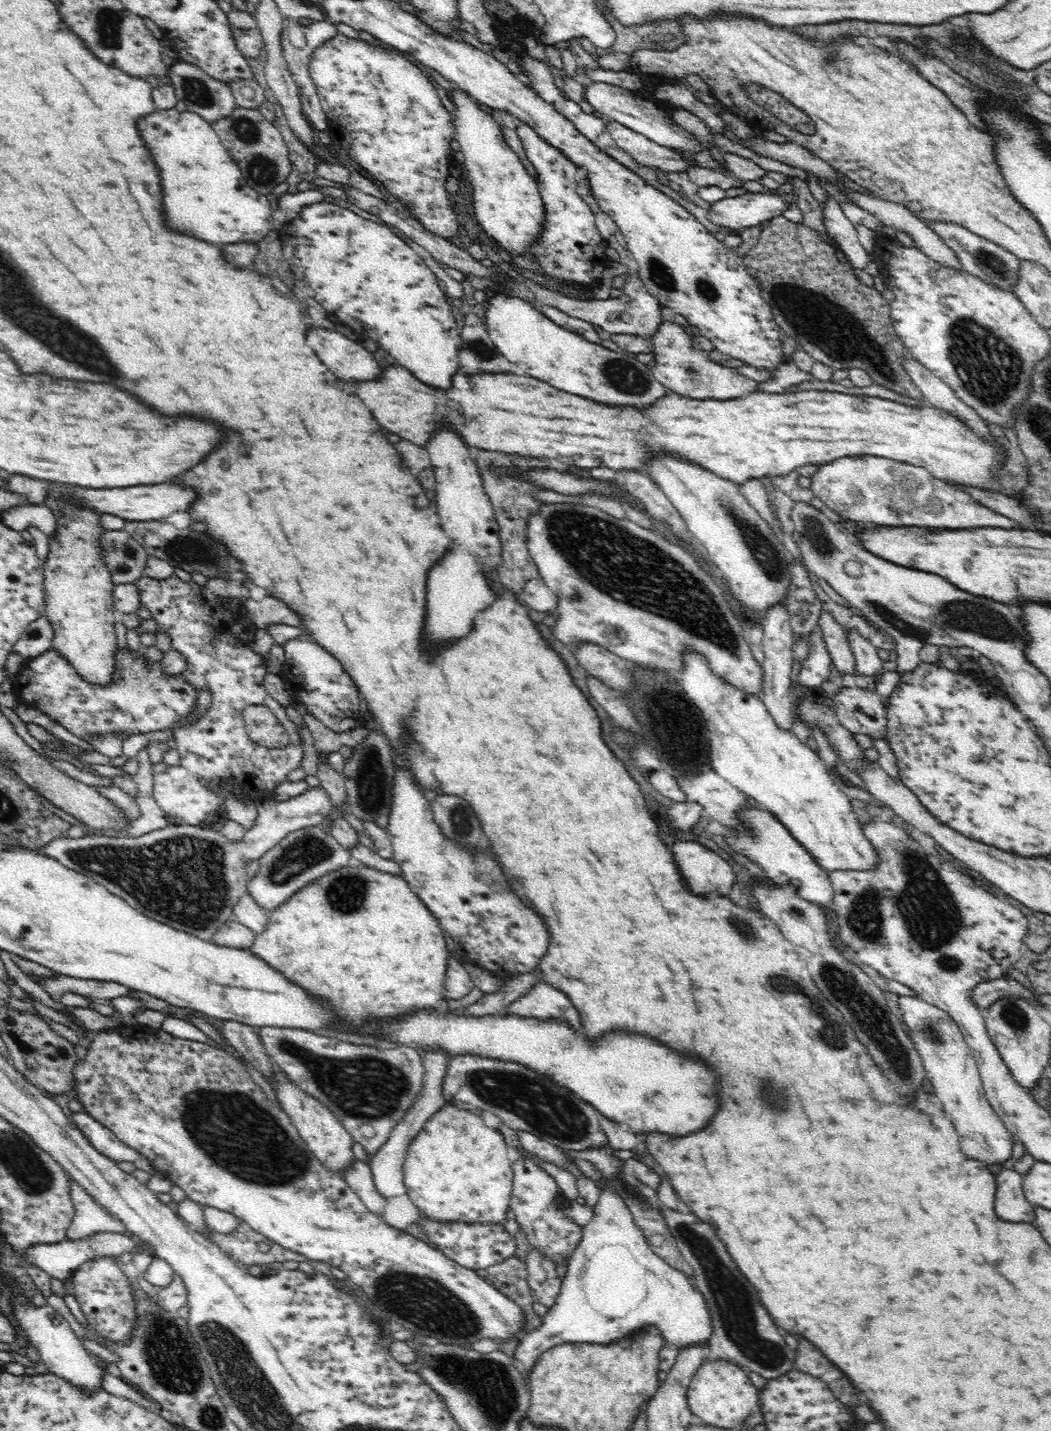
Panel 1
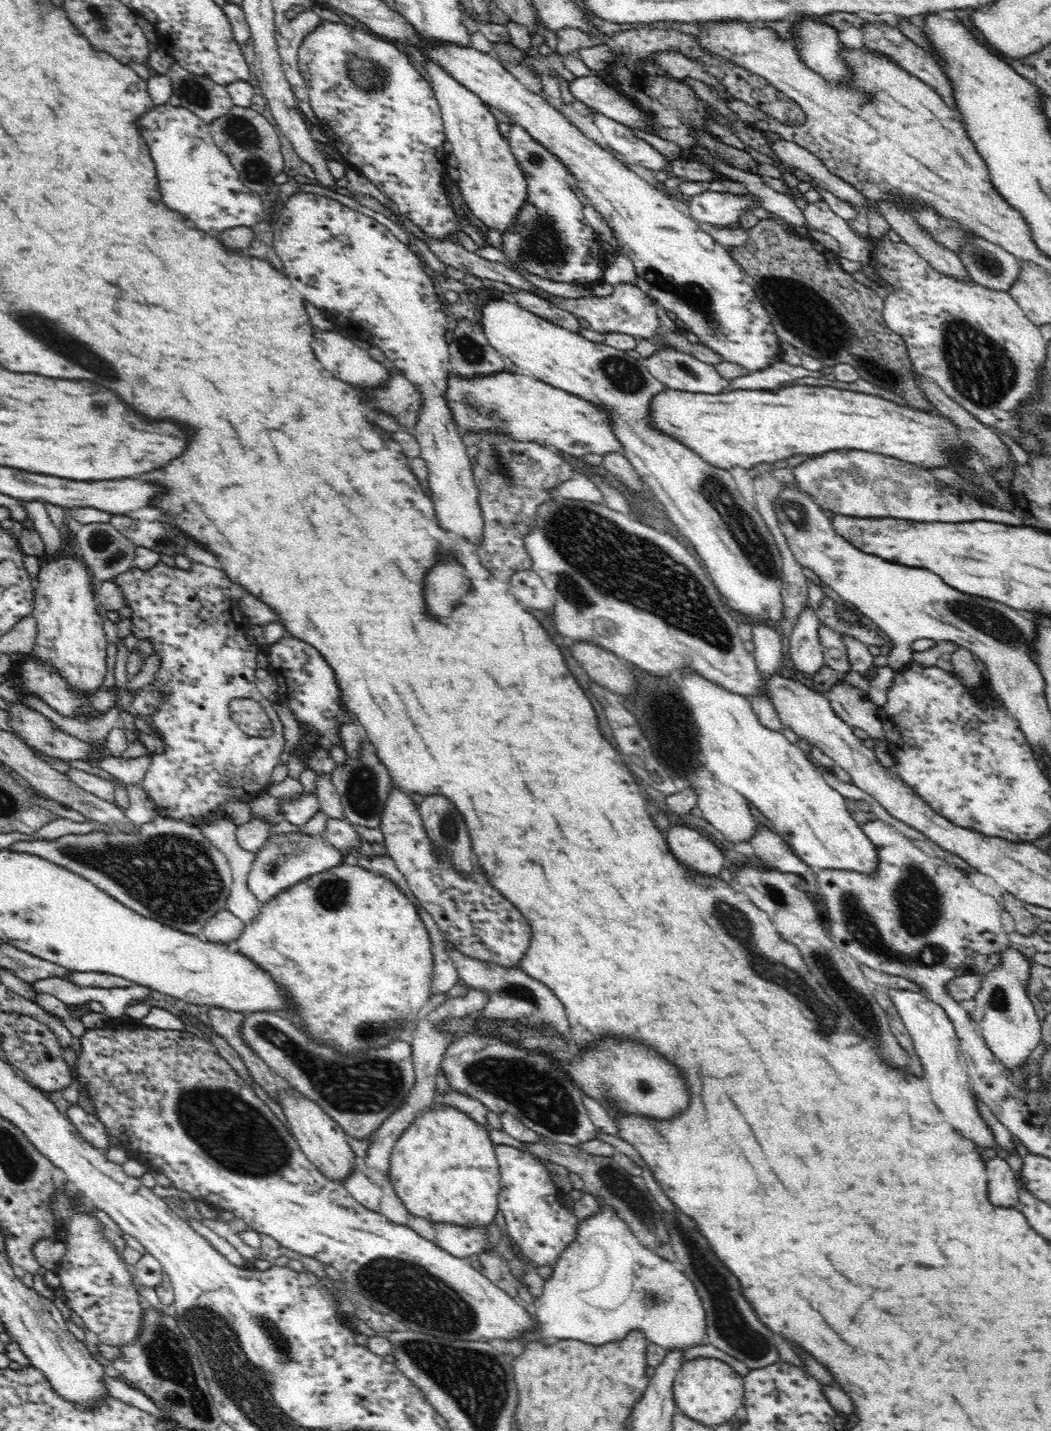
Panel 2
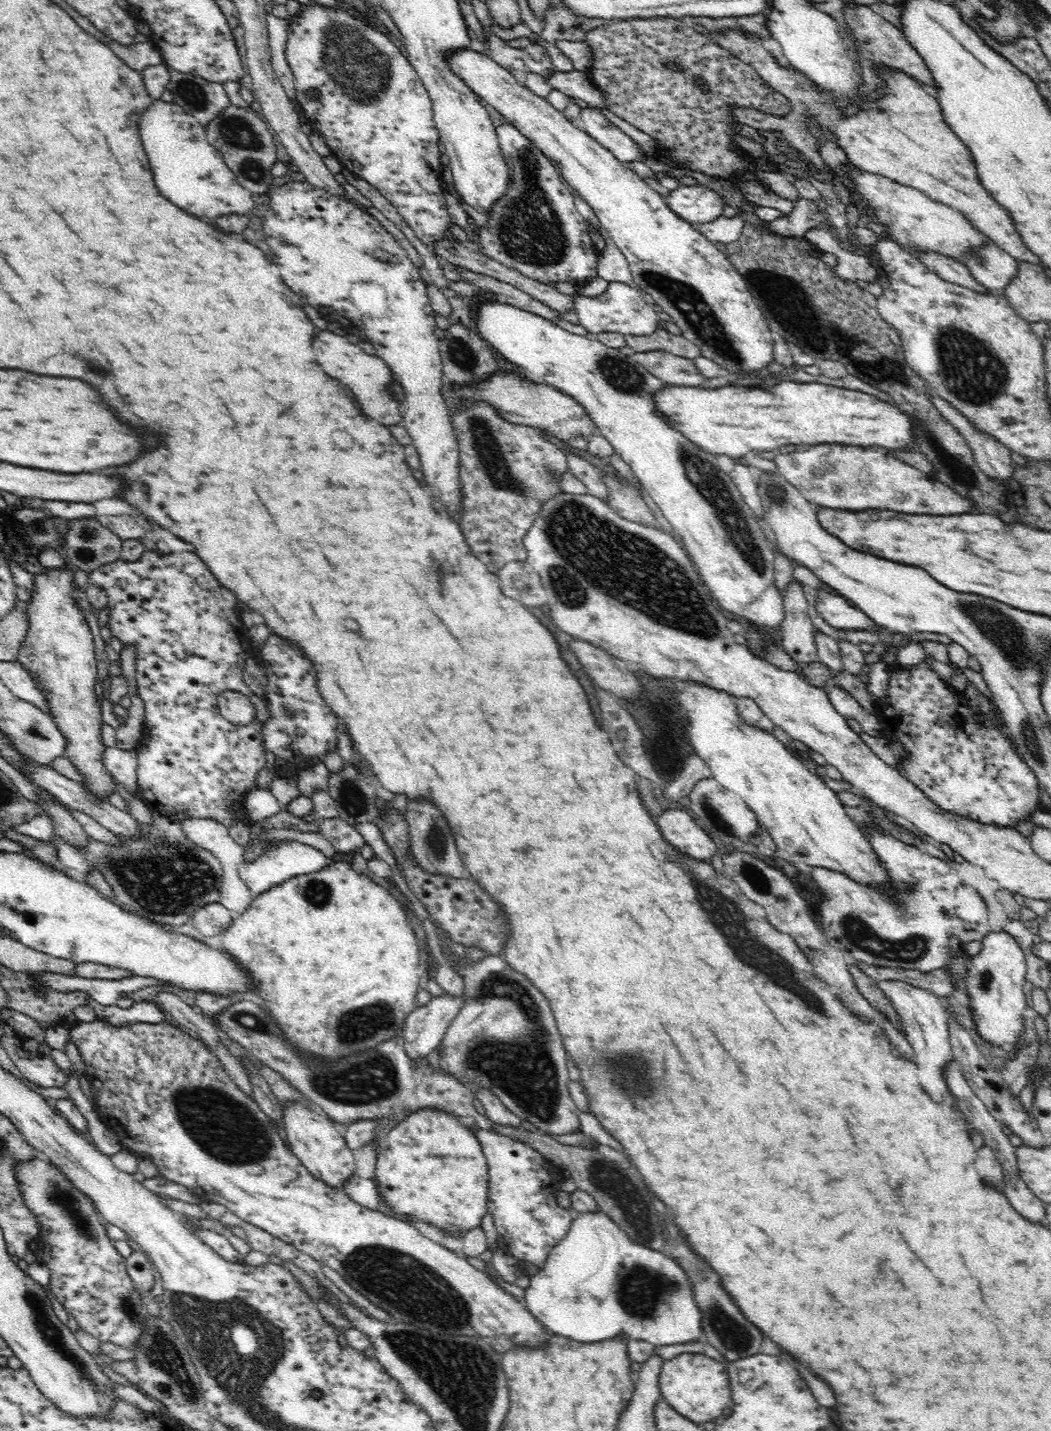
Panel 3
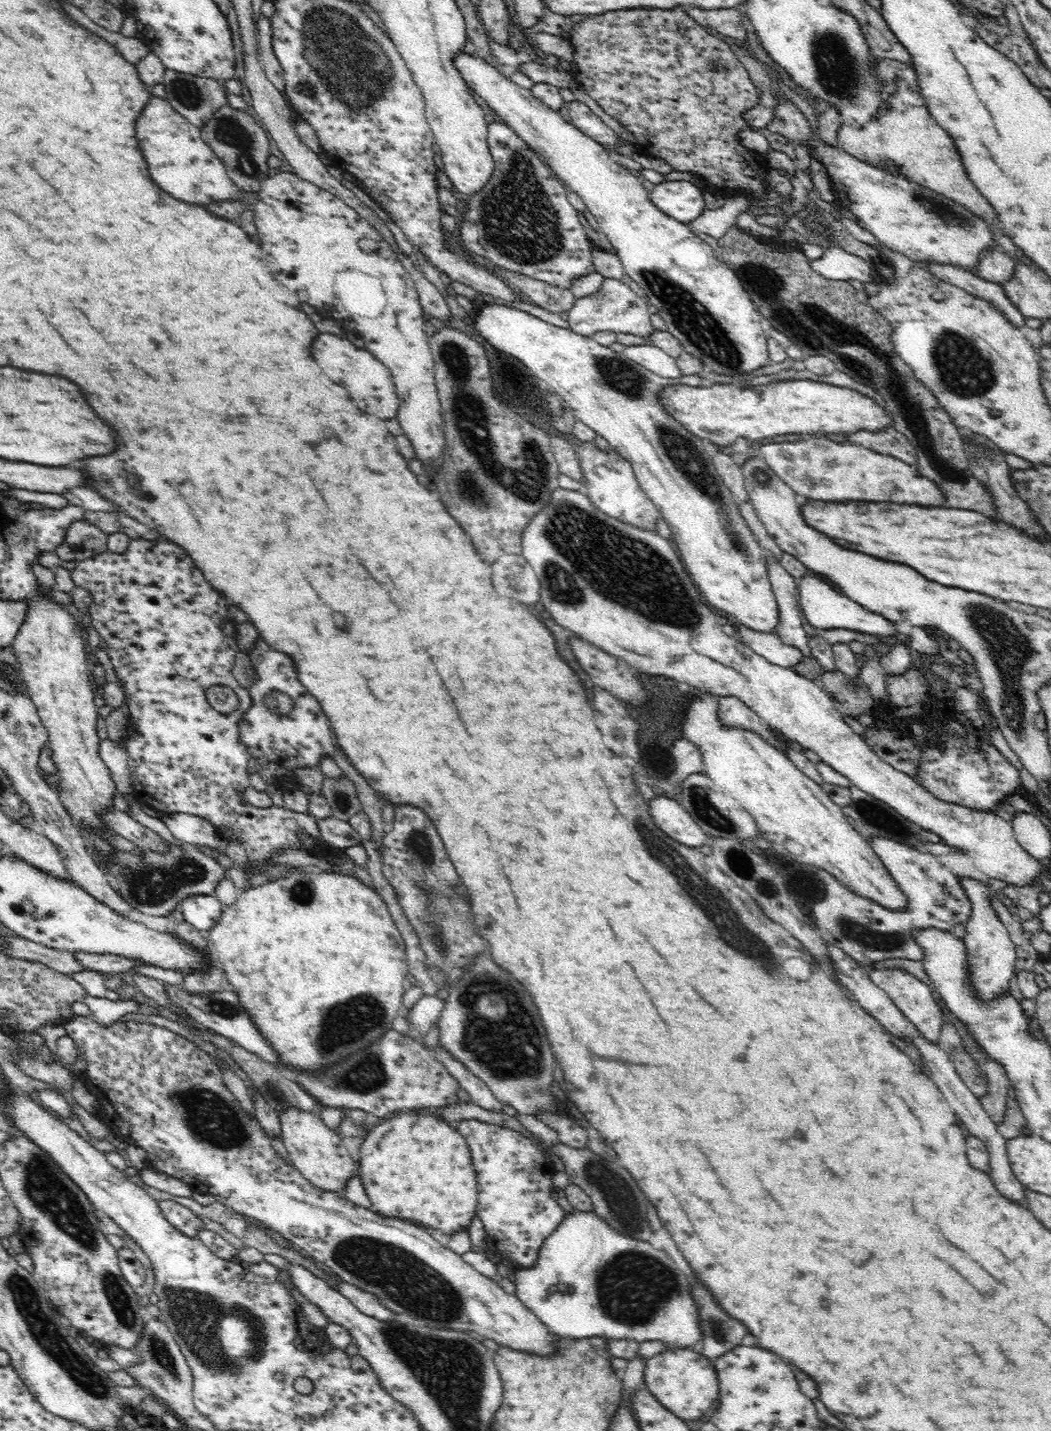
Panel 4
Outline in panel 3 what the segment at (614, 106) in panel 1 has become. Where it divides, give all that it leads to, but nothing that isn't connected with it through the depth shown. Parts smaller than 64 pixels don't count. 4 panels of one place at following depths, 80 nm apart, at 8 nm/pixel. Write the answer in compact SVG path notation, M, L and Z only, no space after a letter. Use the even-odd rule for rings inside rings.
M582 71L573 72L558 72L549 77L547 80L553 88L563 92L568 97L578 98L587 102L593 109L610 110L609 104L605 102L605 98L601 94L601 91L594 87L594 84L589 82L587 74L583 74Z

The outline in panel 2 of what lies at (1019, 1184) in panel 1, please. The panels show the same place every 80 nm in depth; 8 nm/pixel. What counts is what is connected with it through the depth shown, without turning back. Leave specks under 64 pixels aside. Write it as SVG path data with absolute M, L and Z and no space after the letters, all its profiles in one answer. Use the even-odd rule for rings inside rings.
M984 1155L989 1199L1002 1209L1016 1209L1019 1204L1018 1173L996 1155Z

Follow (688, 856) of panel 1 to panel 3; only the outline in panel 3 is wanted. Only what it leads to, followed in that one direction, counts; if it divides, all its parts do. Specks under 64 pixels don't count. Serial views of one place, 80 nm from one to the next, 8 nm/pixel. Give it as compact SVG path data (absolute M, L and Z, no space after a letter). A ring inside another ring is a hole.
M666 810L655 822L662 836L670 840L670 844L682 848L682 852L690 852L692 859L711 864L714 854L718 854L712 837L686 811Z

